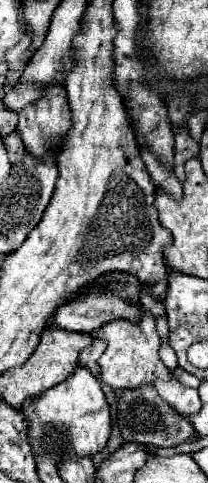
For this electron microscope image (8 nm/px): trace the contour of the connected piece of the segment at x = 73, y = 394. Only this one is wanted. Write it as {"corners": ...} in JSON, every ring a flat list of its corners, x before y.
{"corners":[[78,368,78,372,62,384,26,402,22,406,22,414,28,424,28,442,32,452,46,456,56,466,72,458,94,456,106,446,112,432,110,406,104,398,100,382,86,368]]}

